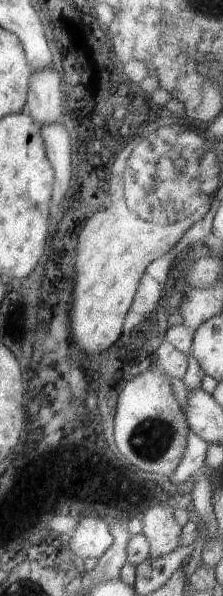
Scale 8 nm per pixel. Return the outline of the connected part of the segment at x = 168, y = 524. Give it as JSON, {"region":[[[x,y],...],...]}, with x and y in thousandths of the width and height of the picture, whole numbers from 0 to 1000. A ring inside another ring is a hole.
{"region":[[[722,844],[641,857],[632,876],[641,896],[673,911],[673,935],[686,938],[713,938],[785,923],[830,889],[785,872],[771,852]]]}

